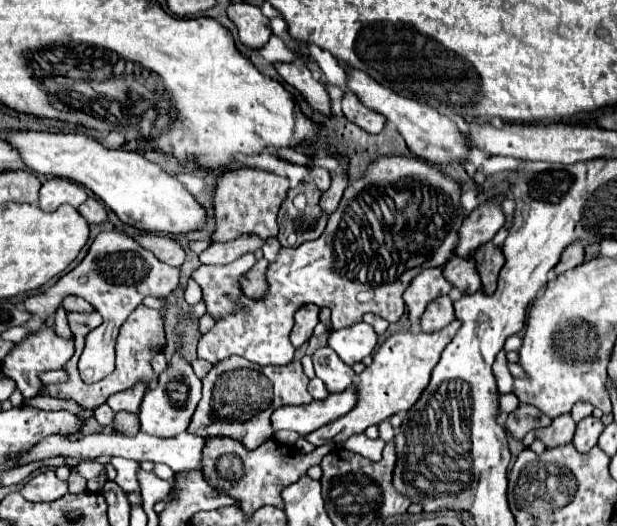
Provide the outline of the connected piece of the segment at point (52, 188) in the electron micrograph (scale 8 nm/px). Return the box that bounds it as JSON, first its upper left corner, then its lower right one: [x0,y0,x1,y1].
[40,178,88,212]

